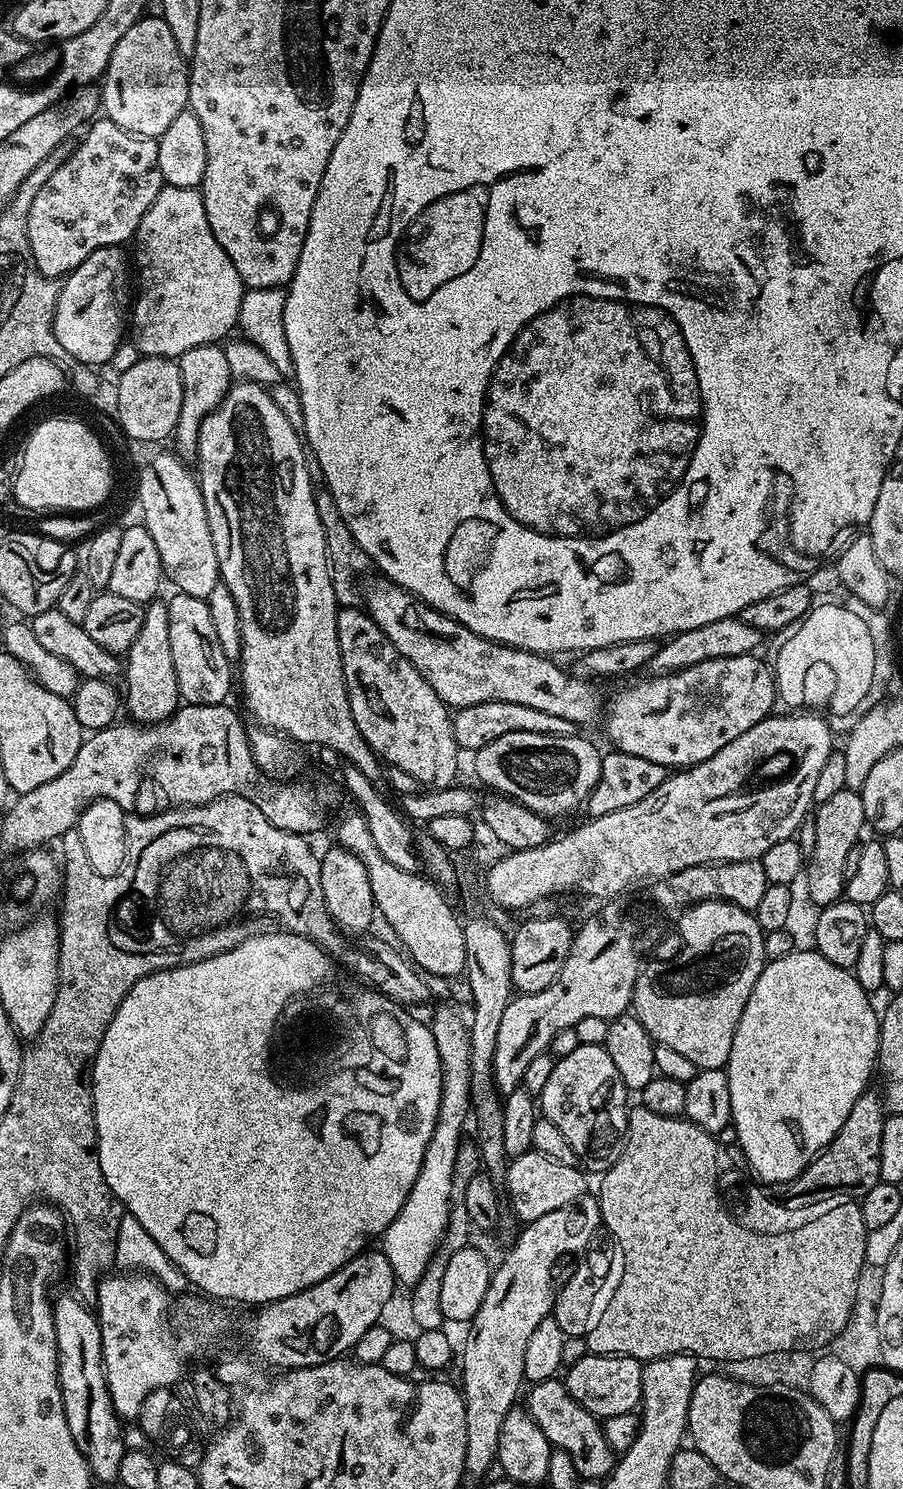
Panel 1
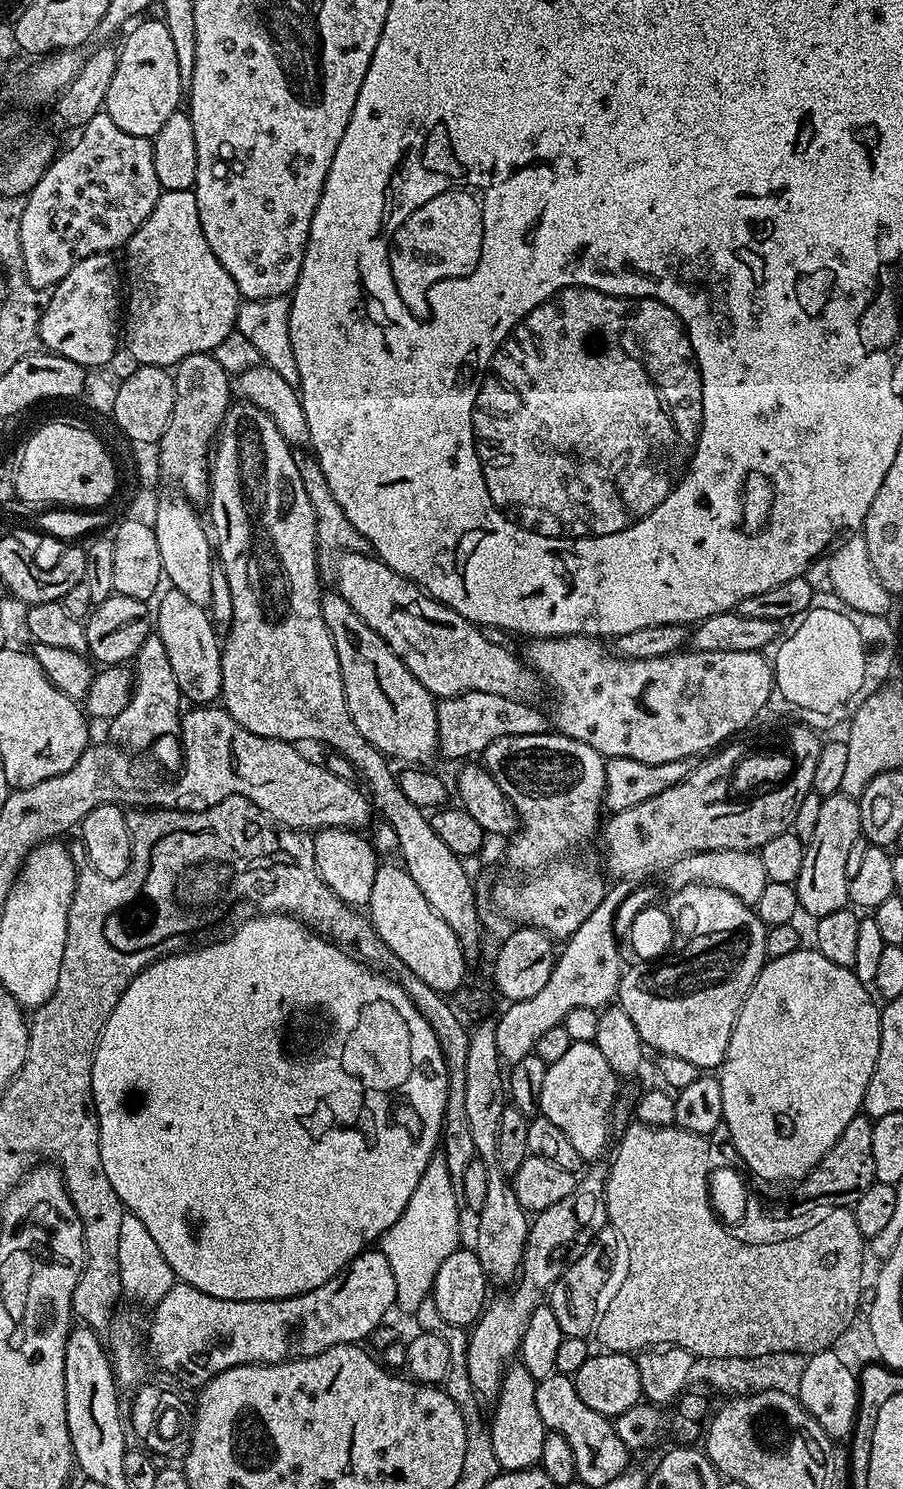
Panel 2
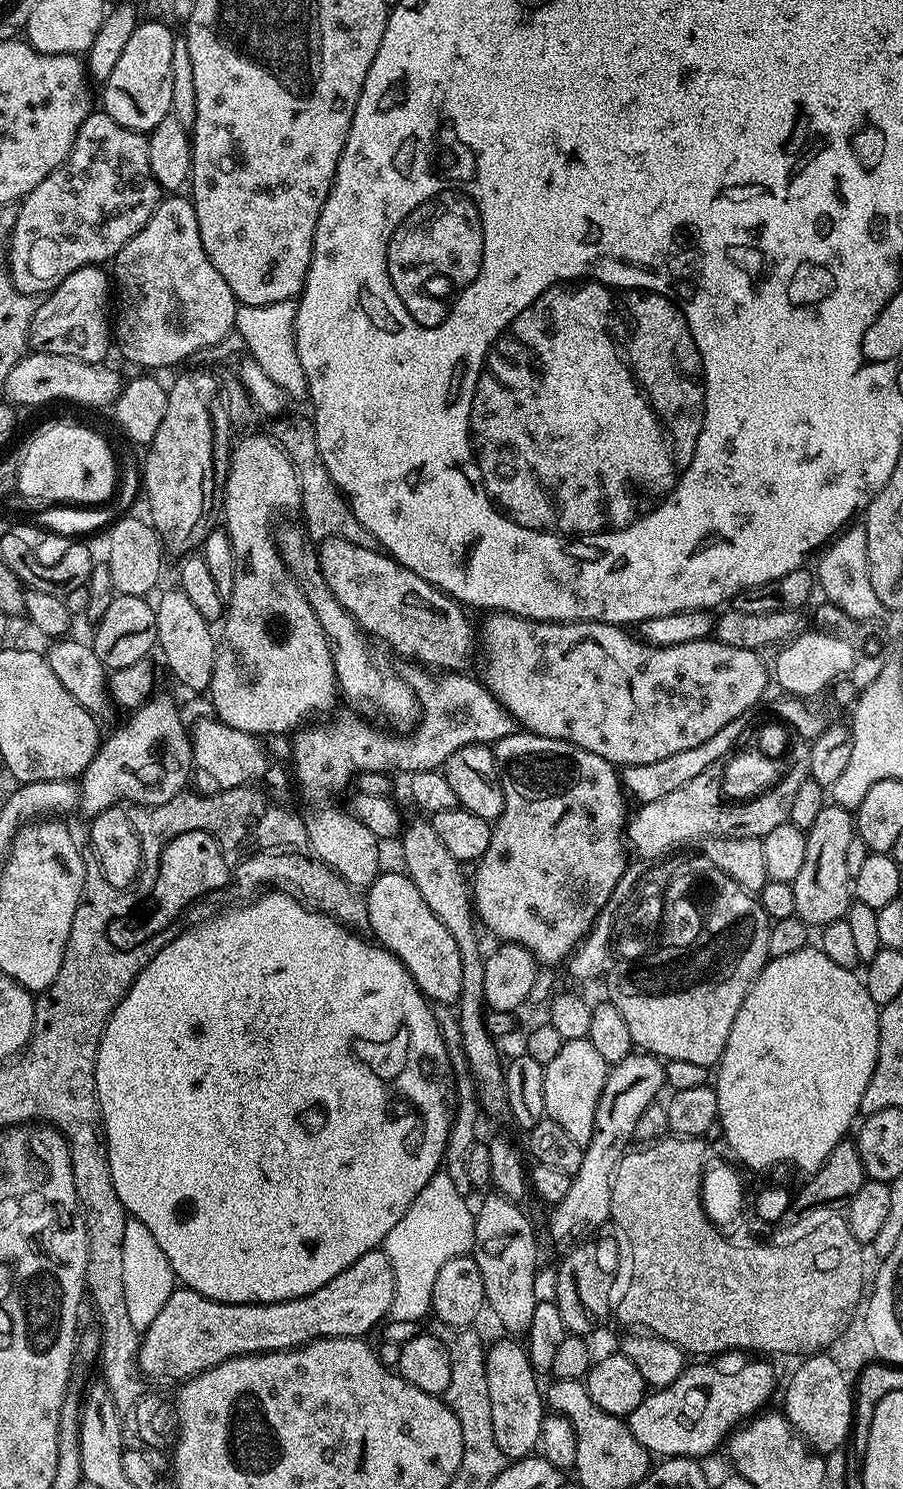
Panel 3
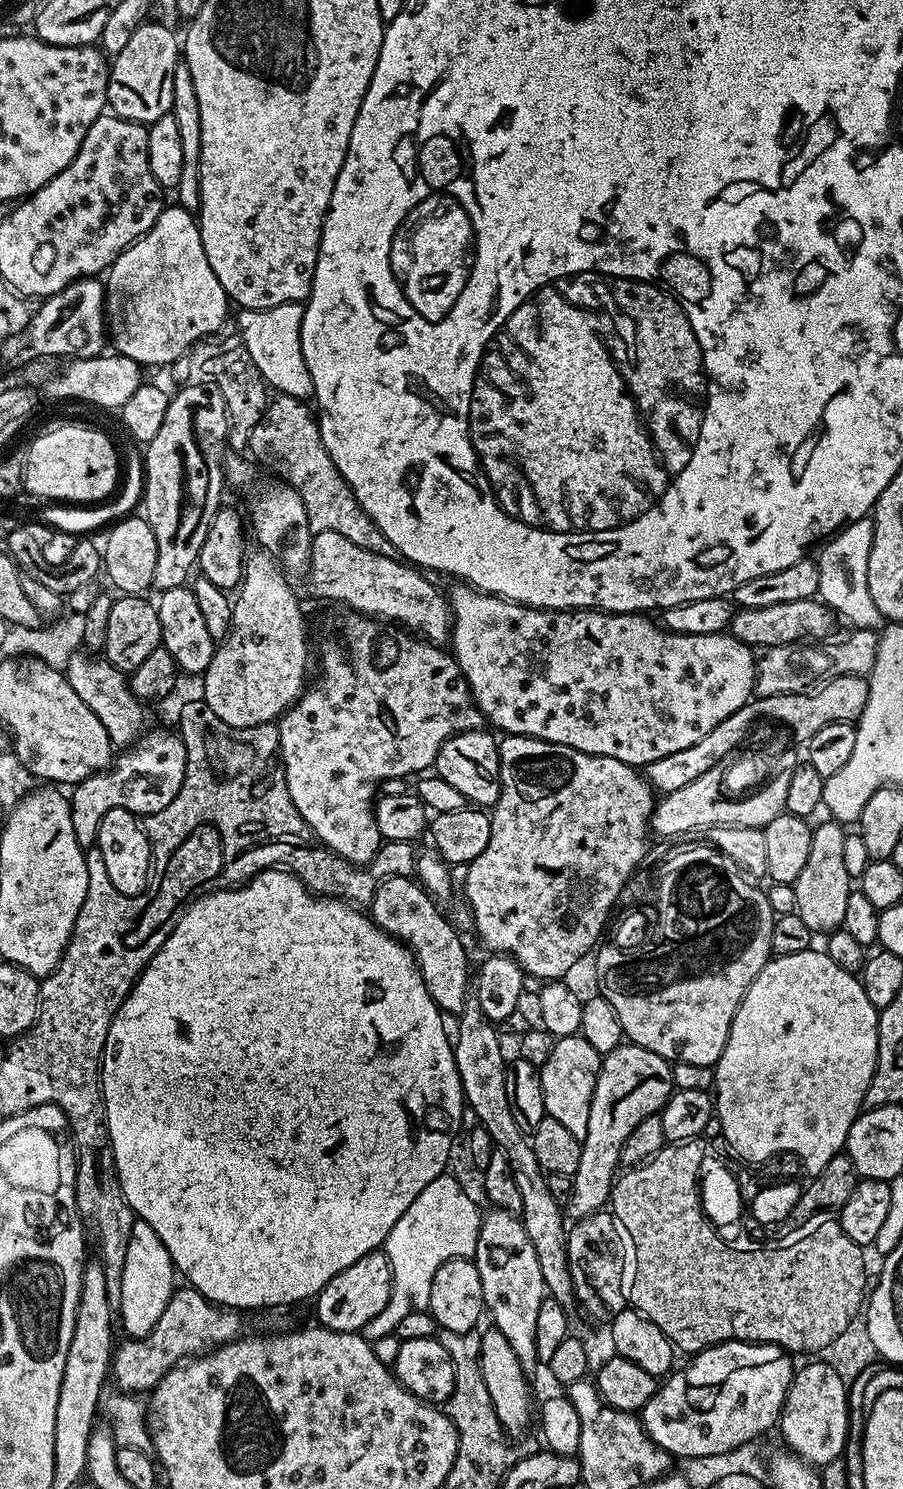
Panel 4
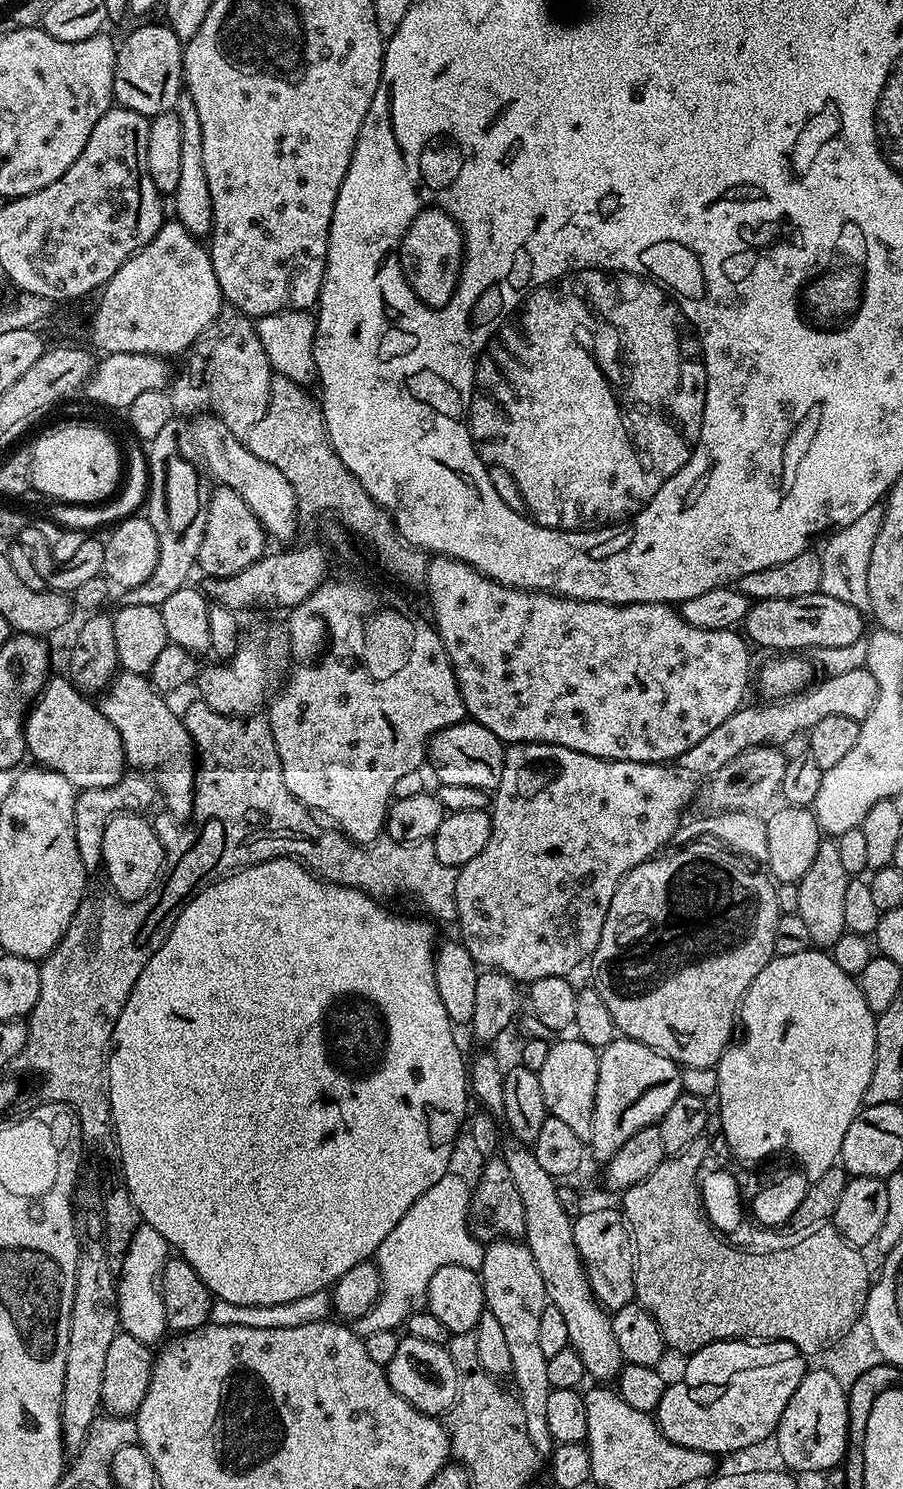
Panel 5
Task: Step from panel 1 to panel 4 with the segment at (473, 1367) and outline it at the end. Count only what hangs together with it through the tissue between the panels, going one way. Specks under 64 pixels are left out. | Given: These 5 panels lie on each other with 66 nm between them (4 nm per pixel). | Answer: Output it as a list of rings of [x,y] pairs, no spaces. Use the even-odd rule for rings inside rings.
[[[625,1042],[612,1052],[603,1053],[600,1073],[590,1102],[590,1122],[586,1138],[580,1141],[582,1158],[572,1177],[572,1194],[566,1201],[566,1212],[573,1221],[583,1220],[601,1211],[609,1203],[612,1186],[618,1179],[616,1167],[621,1167],[620,1155],[626,1138],[634,1134],[638,1122],[657,1115],[672,1097],[672,1064],[642,1046]]]

